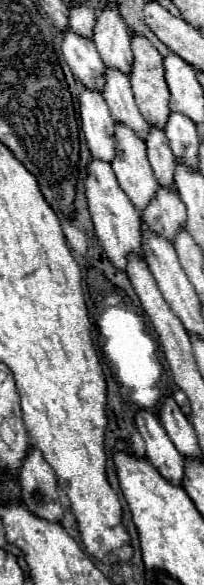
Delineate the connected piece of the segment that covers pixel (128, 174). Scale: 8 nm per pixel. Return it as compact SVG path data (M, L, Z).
M115 122L115 140L115 158L111 162L113 172L135 208L143 210L159 188L159 182L147 160L145 140L123 122Z

